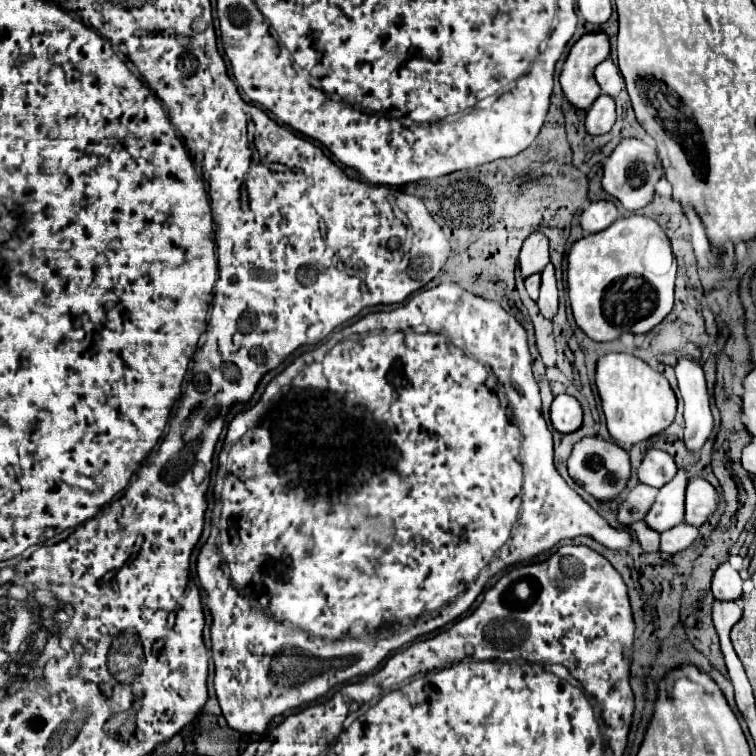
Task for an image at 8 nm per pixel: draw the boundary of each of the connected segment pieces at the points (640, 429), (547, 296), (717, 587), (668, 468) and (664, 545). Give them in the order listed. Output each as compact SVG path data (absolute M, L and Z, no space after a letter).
M605 354L597 362L597 390L601 396L607 430L623 448L631 448L669 428L677 414L677 396L667 378L631 354Z
M547 264L541 272L541 294L539 294L539 310L547 320L553 320L559 308L559 290L557 290L557 278L553 264Z
M721 564L719 570L715 570L713 574L713 582L711 582L711 590L713 590L713 596L717 600L723 600L723 602L735 602L739 598L743 598L743 580L739 576L739 572L729 564Z
M651 448L647 450L643 464L639 468L639 480L653 488L661 488L675 476L675 472L677 472L677 464L673 456L663 450Z
M679 524L667 532L661 534L661 552L677 554L685 548L689 548L699 536L699 530L689 524Z

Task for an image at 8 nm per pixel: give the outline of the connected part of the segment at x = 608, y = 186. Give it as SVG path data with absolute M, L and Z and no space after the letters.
M625 138L619 142L619 146L609 156L601 184L603 184L605 192L615 196L627 210L639 210L651 202L653 188L655 188L657 180L661 178L661 174L663 174L663 168L659 164L655 148L637 138Z

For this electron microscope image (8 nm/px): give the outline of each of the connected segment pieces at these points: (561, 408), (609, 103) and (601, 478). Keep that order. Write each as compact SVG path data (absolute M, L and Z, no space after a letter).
M559 394L555 396L551 404L551 424L557 432L569 434L581 428L583 422L583 410L581 404L569 396L569 394Z
M601 94L591 110L587 110L587 118L585 118L585 128L589 134L607 134L613 124L615 124L615 100L607 94Z
M597 436L593 438L583 438L573 446L571 458L567 462L569 466L569 476L583 486L593 498L605 502L605 500L613 500L621 494L621 490L627 486L629 478L631 478L631 462L629 462L629 454L611 442L605 442Z

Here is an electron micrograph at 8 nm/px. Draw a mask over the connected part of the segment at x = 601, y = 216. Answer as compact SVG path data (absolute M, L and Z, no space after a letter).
M599 200L599 202L591 202L591 206L583 210L581 226L587 234L593 234L605 230L617 218L619 218L619 210L615 208L615 204L611 200Z

